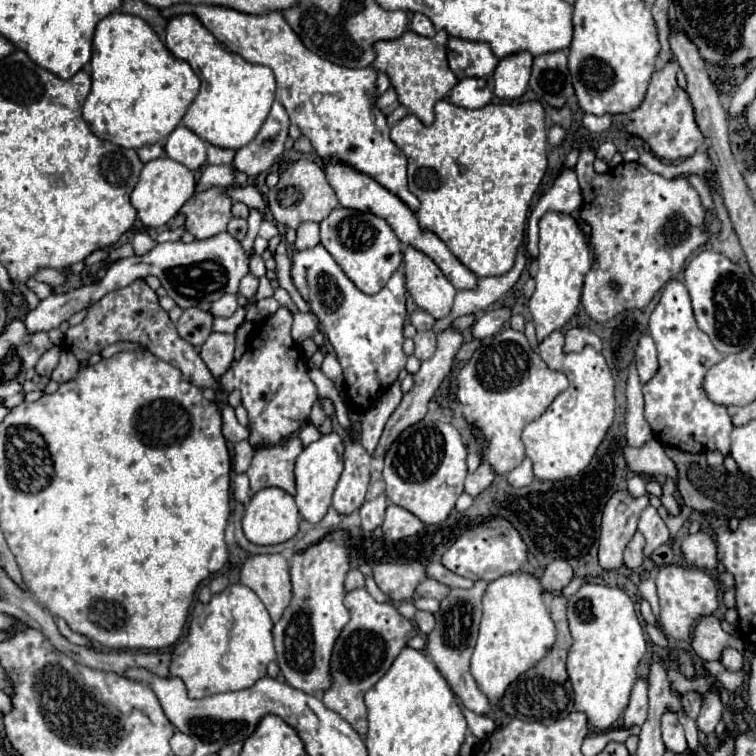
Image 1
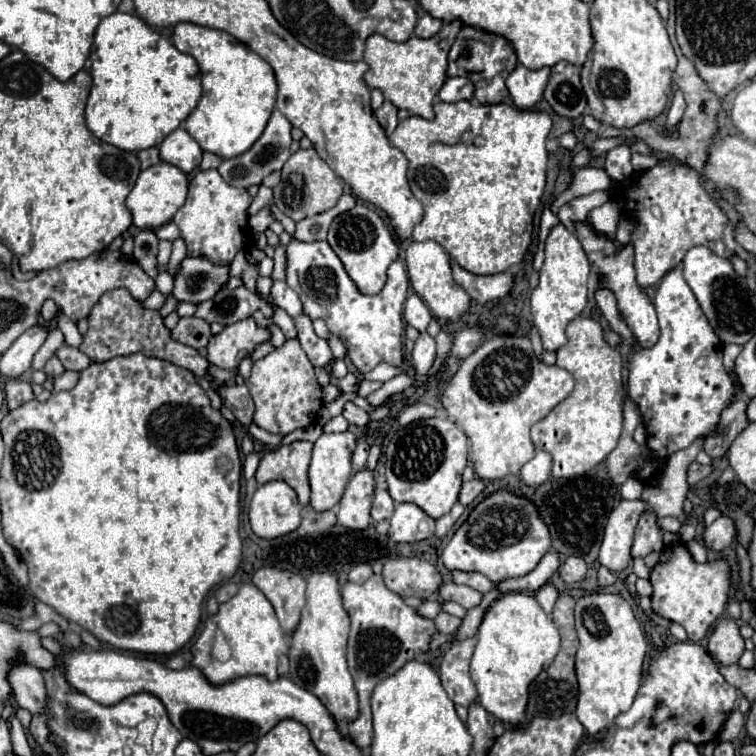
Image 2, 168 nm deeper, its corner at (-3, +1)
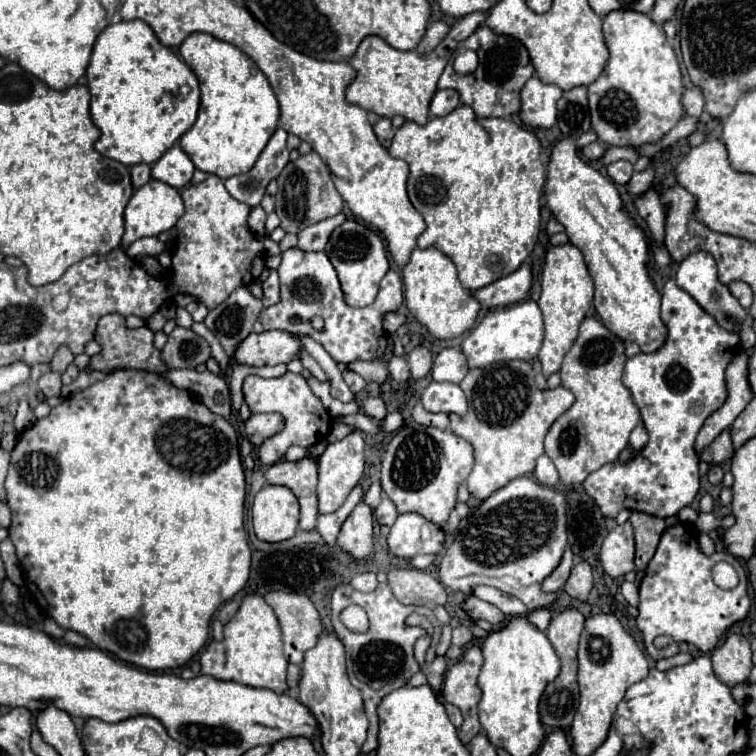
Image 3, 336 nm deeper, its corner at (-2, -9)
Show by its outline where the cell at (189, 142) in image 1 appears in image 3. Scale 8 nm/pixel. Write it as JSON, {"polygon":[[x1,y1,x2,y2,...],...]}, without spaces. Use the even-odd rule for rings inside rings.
{"polygon":[[174,145,152,165,152,177,176,189,182,189,184,185,190,183,194,169,196,167,192,159,182,151,180,145]]}

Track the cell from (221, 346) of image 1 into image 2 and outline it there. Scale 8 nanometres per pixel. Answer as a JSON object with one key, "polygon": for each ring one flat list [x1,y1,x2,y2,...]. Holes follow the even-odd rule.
{"polygon":[[253,317,227,325,219,335,213,335,207,345,207,361,221,369,237,369,253,349,271,339,269,327,259,327]]}

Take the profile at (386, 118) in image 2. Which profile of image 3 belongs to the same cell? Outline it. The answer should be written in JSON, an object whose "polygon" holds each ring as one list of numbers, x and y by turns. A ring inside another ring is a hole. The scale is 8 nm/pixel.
{"polygon":[[382,117,376,125,374,125,374,133,376,133,376,137,378,137,378,141,382,143,382,147,390,147,390,141,392,141,392,137,394,137,394,129,392,129,392,121,390,119,386,119,386,117]]}

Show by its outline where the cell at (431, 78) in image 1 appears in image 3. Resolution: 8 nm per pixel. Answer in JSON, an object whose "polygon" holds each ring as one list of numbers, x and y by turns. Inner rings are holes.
{"polygon":[[488,13,464,15,462,19,454,23,446,39,442,39,442,43,432,53,426,53,426,55,418,51,398,51,376,35,366,37,360,43,354,57,348,61,358,75,352,81,352,85,346,89,346,99,354,105,360,105,366,111,372,109,380,117,390,119,394,115,400,115,406,121,414,121,416,125,426,125,430,119,430,101,436,93,436,83,448,59,452,57,456,45,464,41,466,37,470,37,478,29,478,25,486,19,486,15]]}

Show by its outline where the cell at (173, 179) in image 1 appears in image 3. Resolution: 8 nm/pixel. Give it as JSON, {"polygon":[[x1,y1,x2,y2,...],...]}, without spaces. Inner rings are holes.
{"polygon":[[152,179,150,183,146,183,140,189,136,189,134,195,132,195,132,199,126,205,126,211,124,211,126,233,122,237,122,247,126,249,130,243,134,243,140,237,148,237,148,235,156,237,158,233,172,229,182,215,184,215,184,201,180,197,180,191,174,189,174,187,170,187,164,181]]}

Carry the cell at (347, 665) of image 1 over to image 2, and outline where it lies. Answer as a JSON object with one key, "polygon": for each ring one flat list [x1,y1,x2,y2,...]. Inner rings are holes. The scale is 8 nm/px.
{"polygon":[[373,575,365,583,351,583,343,585,343,607,351,619,351,633,349,633,349,649,347,649,347,663,353,675,355,687,359,691,359,717,347,725,345,733,349,739,359,747,369,747,373,739,373,725,371,725,371,693,375,685,395,671,399,671,407,661,423,657,429,651,431,637,435,635,435,623,425,619,417,613,417,609,409,607,403,597,391,593,381,575]]}

